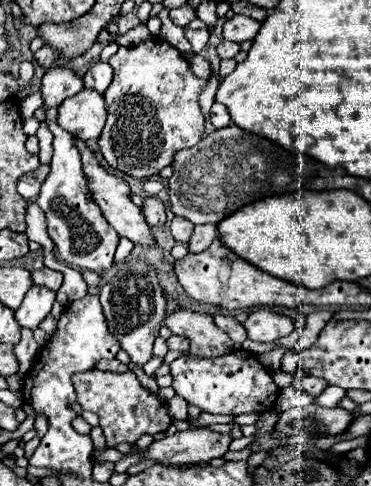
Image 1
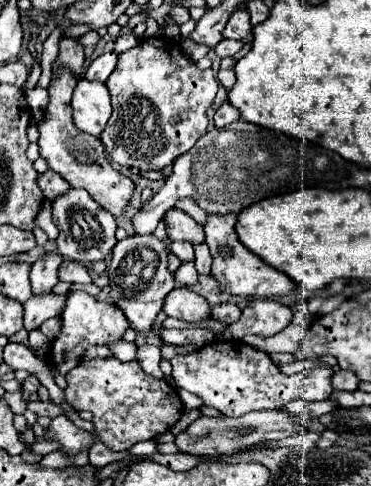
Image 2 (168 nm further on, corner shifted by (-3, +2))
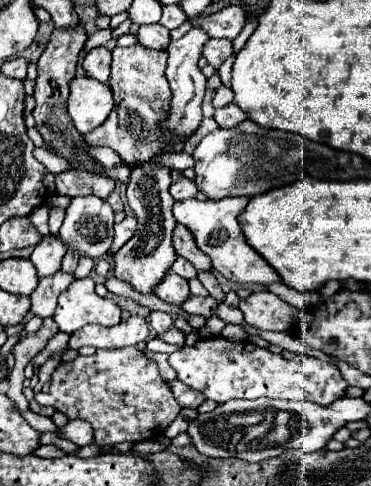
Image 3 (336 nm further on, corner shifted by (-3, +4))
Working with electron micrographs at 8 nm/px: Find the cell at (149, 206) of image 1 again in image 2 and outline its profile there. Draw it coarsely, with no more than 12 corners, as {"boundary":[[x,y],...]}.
{"boundary":[[181,209],[163,221],[173,241],[205,241],[203,227]]}

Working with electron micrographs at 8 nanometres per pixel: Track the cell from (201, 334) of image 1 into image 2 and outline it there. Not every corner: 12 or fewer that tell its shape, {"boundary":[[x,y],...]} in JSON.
{"boundary":[[187,287],[167,297],[167,317],[201,323],[211,317],[211,305]]}

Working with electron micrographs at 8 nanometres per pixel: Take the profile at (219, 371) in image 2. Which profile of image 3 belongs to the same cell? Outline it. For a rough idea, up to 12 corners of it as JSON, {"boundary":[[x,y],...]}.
{"boundary":[[219,335],[158,337],[177,379],[215,403],[275,397],[327,407],[337,367]]}

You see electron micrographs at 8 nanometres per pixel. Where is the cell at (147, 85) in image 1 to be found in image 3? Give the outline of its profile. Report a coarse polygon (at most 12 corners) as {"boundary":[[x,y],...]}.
{"boundary":[[111,51],[115,107],[83,135],[127,165],[151,161],[171,89],[167,51]]}

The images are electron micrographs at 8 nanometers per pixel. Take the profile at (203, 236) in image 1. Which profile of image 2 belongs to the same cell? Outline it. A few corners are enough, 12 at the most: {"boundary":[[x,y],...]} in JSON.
{"boundary":[[207,243],[195,245],[195,267],[209,275],[211,255]]}

